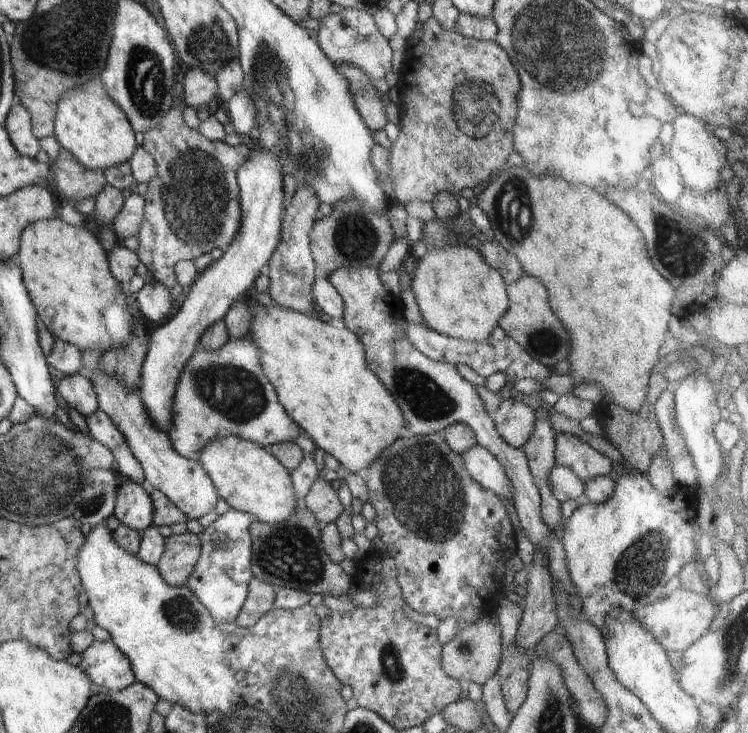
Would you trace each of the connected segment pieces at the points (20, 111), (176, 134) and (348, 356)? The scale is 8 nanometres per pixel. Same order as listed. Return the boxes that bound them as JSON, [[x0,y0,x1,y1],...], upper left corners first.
[[6,98,41,159],[135,106,250,289],[251,305,403,473]]

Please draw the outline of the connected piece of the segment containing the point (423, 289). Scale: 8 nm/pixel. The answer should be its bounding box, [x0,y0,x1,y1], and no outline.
[411,244,509,341]

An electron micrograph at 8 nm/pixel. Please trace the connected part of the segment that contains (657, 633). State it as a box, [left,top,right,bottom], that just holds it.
[631,584,719,653]

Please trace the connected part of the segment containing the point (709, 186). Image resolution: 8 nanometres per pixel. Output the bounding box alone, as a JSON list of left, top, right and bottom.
[667,110,728,193]

